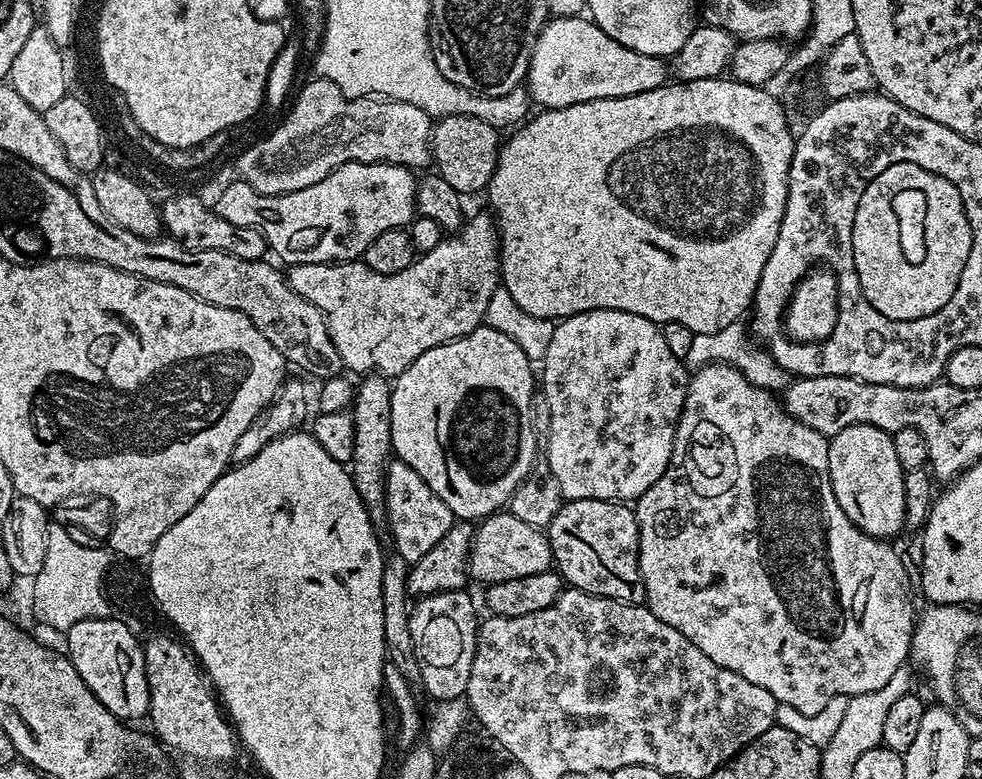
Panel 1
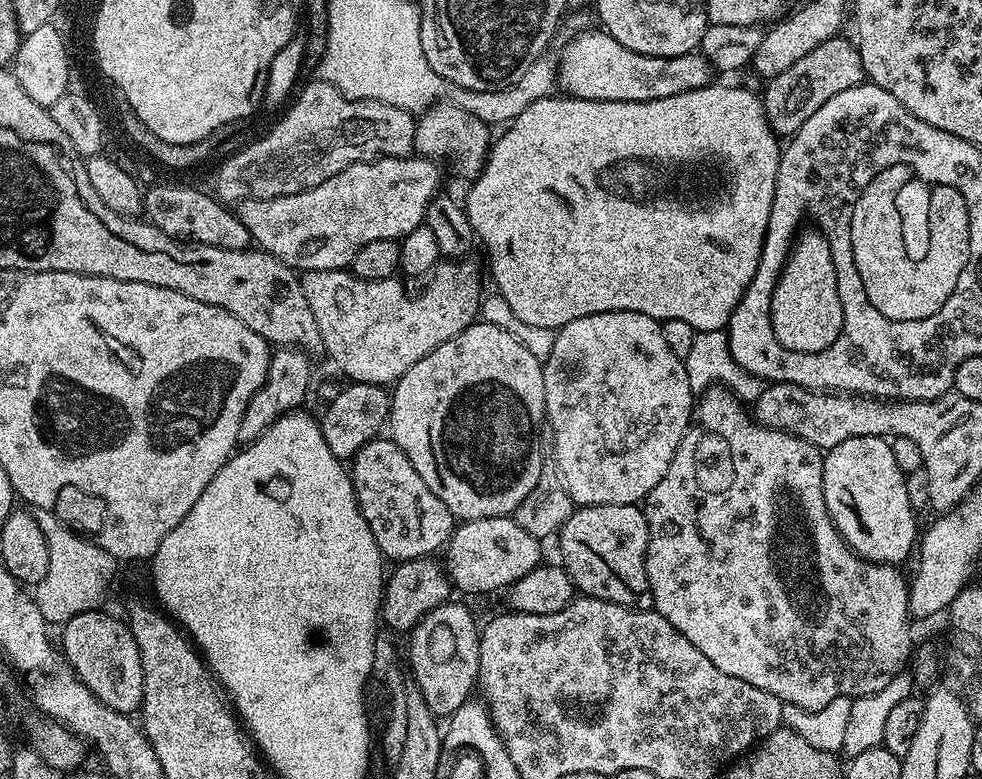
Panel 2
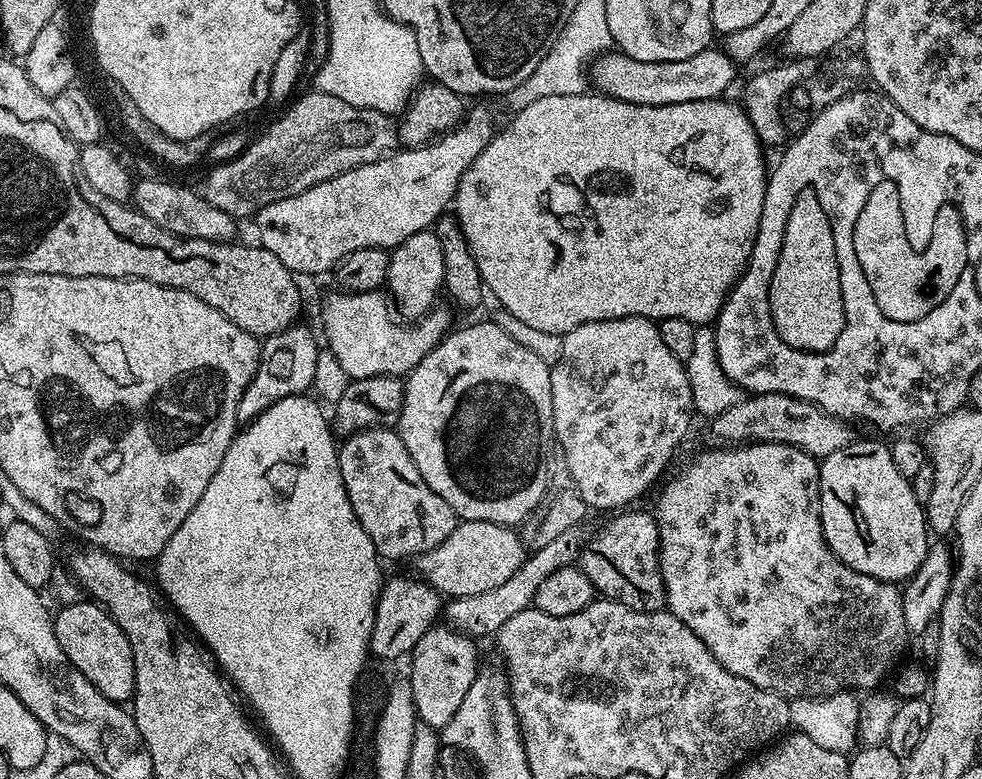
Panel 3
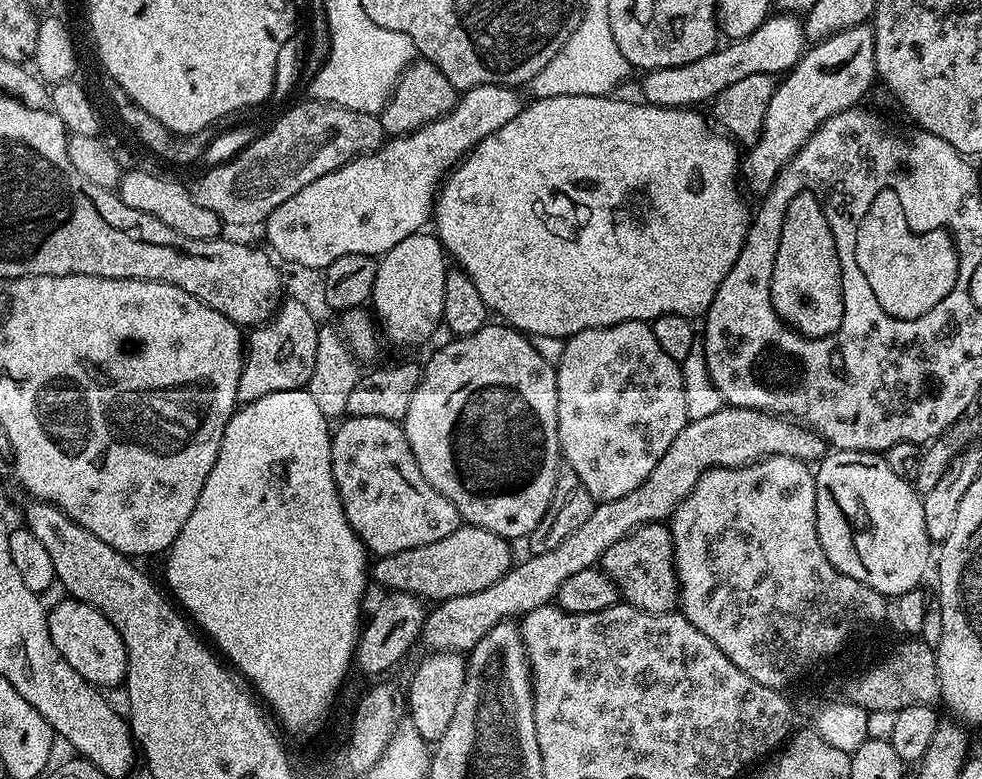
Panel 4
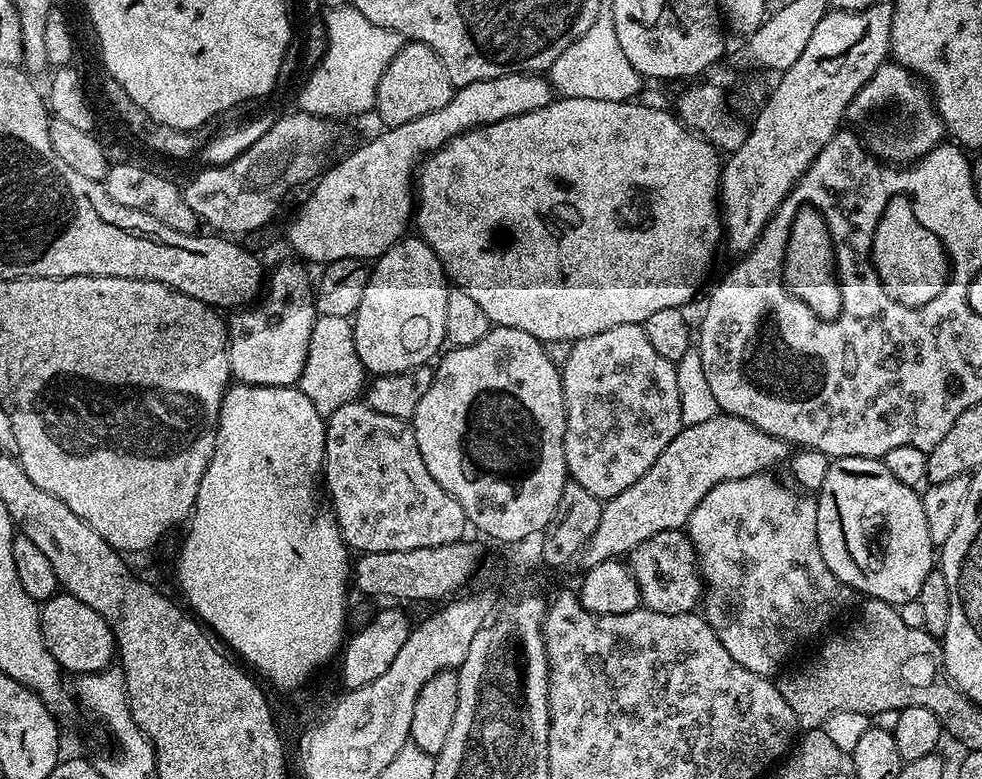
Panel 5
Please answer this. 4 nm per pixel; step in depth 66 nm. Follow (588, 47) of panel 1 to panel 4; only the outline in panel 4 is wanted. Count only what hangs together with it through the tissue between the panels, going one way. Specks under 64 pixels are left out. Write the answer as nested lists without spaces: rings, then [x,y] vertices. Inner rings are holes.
[[[779,13],[771,15],[760,24],[758,30],[752,31],[746,39],[731,41],[728,47],[718,46],[710,54],[700,58],[697,62],[686,63],[683,66],[651,69],[642,82],[643,99],[650,104],[663,108],[684,108],[696,106],[698,102],[709,103],[727,86],[740,82],[743,78],[752,74],[770,73],[779,75],[787,73],[803,55],[806,48],[806,37],[801,19],[791,13]]]

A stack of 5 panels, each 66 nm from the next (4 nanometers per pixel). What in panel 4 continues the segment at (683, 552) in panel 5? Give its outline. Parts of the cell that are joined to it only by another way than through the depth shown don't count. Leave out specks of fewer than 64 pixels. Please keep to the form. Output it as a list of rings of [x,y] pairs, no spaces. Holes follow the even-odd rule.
[[[667,523],[644,524],[641,528],[635,528],[626,538],[614,542],[614,546],[606,550],[602,571],[616,584],[623,603],[632,604],[638,610],[650,614],[677,611],[680,579],[676,577],[672,534]]]

